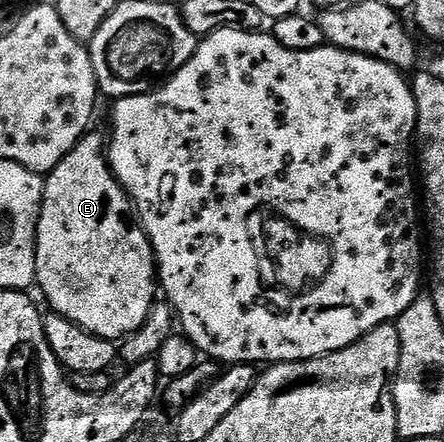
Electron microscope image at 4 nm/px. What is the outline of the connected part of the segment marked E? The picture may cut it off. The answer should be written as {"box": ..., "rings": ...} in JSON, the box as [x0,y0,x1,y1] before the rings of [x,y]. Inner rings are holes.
{"box":[35,133,157,341],"rings":[[[88,133],[79,140],[74,148],[66,157],[58,163],[45,176],[43,184],[43,202],[39,205],[39,214],[35,224],[35,283],[37,287],[43,290],[43,295],[47,298],[47,303],[54,314],[65,317],[69,321],[73,321],[81,329],[85,329],[89,333],[93,333],[102,339],[110,339],[112,341],[122,341],[136,331],[141,324],[147,319],[147,314],[151,308],[151,304],[157,298],[157,272],[155,269],[155,254],[151,248],[151,243],[147,239],[142,226],[133,218],[133,204],[131,196],[127,194],[127,190],[119,184],[115,174],[111,171],[111,164],[107,161],[107,153],[105,150],[105,139],[94,133]]]}

